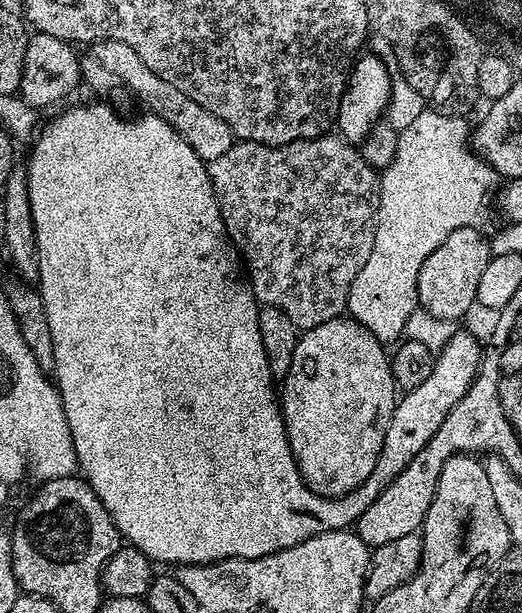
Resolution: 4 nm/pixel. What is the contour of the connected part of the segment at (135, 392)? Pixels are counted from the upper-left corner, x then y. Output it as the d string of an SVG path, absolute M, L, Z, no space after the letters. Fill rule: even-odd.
M92 101L96 102L90 103L89 106L72 106L69 110L62 111L57 118L52 118L49 122L47 119L47 121L39 127L38 133L31 143L31 145L33 144L32 155L29 156L28 164L26 164L29 206L30 212L32 213L33 236L36 237L38 276L40 278L38 281L38 291L41 296L42 304L45 306L46 320L50 324L50 336L54 340L54 356L52 357L51 373L54 375L56 389L60 392L60 399L62 400L64 411L66 412L66 420L70 424L70 432L72 433L74 448L76 449L79 473L86 479L89 488L96 493L98 500L102 500L102 504L106 508L108 515L112 517L112 523L116 526L116 531L119 532L121 539L129 546L137 546L146 557L151 558L153 563L156 564L160 564L160 562L172 562L171 565L173 567L178 567L221 562L224 558L261 558L262 556L270 556L277 550L294 548L294 544L302 544L314 536L325 534L331 530L347 530L355 527L356 522L362 516L362 512L366 512L366 508L370 508L370 504L374 504L374 500L378 500L378 496L382 496L382 492L385 488L396 479L398 472L402 472L402 468L406 468L406 464L410 464L410 460L414 460L414 456L418 456L418 452L422 452L422 448L426 448L426 444L430 444L430 436L434 436L434 432L438 432L438 428L442 428L442 420L446 420L446 416L454 408L454 404L458 404L458 400L462 400L462 396L468 394L468 390L472 386L472 381L476 378L478 371L480 371L482 342L479 342L472 334L456 332L451 340L438 351L435 355L435 362L430 376L428 376L418 388L407 391L407 393L397 401L394 412L390 416L390 424L386 428L382 452L374 464L374 472L370 472L370 476L366 476L366 480L356 491L350 494L344 494L341 498L323 498L321 494L315 494L312 489L304 483L304 477L300 474L296 457L292 455L292 449L288 443L288 433L284 427L284 416L278 401L278 390L277 387L272 387L272 385L274 385L274 379L268 367L268 361L266 360L266 348L262 348L262 332L258 332L258 316L260 315L261 307L256 301L255 294L252 293L251 285L245 281L246 274L242 269L242 259L236 247L232 245L232 240L228 237L228 233L224 227L224 221L220 215L220 205L218 204L216 193L212 187L212 181L208 175L207 165L200 159L198 152L194 152L194 148L190 148L190 144L186 144L186 140L182 140L182 136L178 136L178 132L174 132L174 128L170 128L170 124L166 124L166 120L162 120L158 115L151 112L144 112L141 118L119 118L119 116L116 115L119 113L117 113L107 101Z

